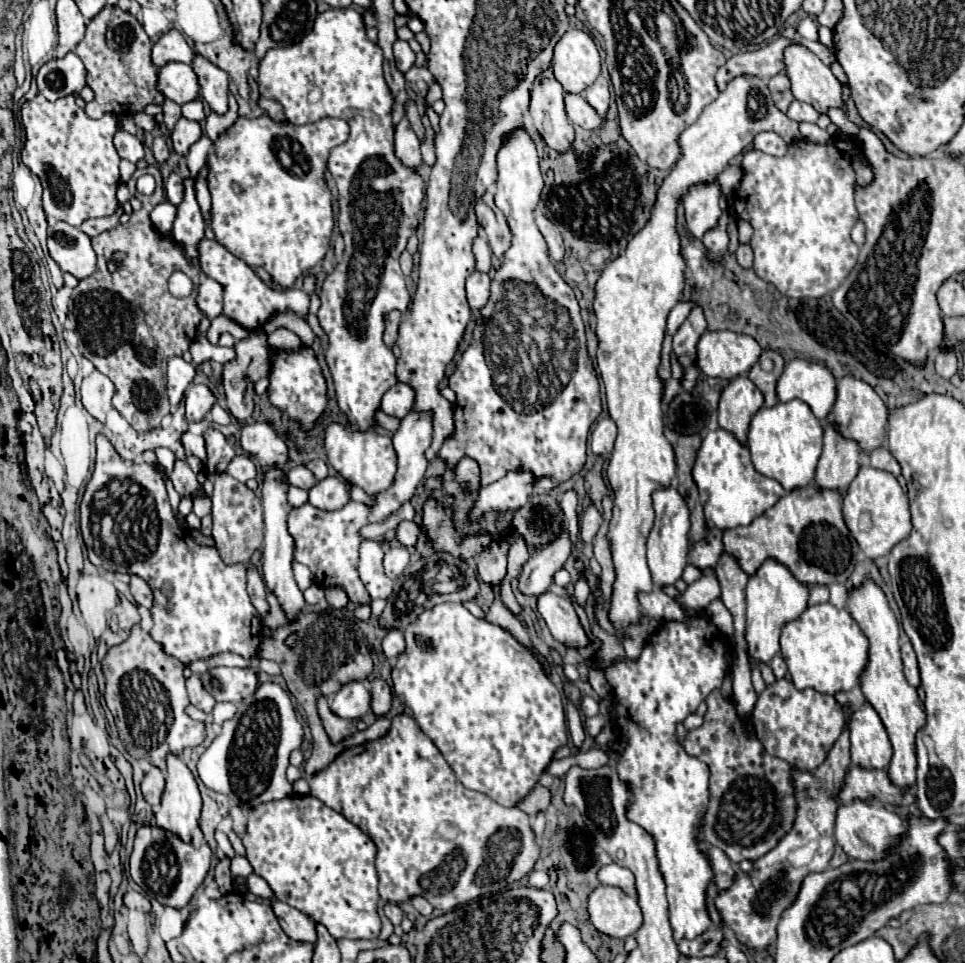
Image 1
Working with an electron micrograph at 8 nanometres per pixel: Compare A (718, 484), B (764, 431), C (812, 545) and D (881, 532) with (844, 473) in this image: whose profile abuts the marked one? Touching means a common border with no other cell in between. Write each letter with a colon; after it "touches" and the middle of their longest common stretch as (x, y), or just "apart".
A: apart
B: touches (820, 453)
C: touches (827, 488)
D: touches (853, 478)

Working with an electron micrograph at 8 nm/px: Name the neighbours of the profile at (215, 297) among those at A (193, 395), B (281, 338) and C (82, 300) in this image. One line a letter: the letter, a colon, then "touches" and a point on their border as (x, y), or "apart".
A: apart
B: apart
C: touches (197, 291)

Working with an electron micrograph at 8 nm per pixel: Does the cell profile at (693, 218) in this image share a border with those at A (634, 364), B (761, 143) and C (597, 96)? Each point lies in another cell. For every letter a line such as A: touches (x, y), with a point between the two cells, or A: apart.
A: touches (696, 183)
B: apart
C: apart

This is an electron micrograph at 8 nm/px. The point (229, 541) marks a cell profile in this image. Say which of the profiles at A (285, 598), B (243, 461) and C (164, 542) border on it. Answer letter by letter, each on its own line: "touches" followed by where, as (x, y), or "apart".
A: touches (263, 522)
B: touches (234, 477)
C: touches (224, 561)

